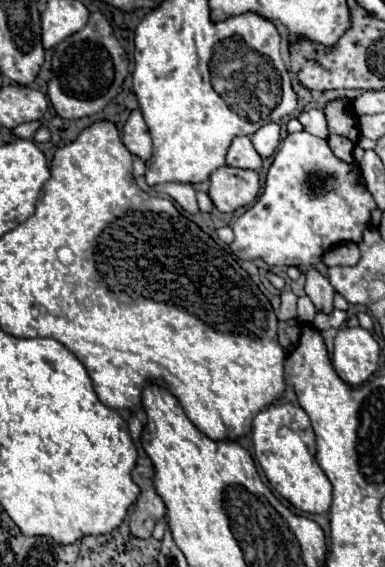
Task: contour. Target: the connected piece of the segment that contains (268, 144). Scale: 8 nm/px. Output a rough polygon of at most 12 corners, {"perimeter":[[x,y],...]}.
{"perimeter":[[266,123],[250,139],[262,157],[280,143],[280,125]]}

